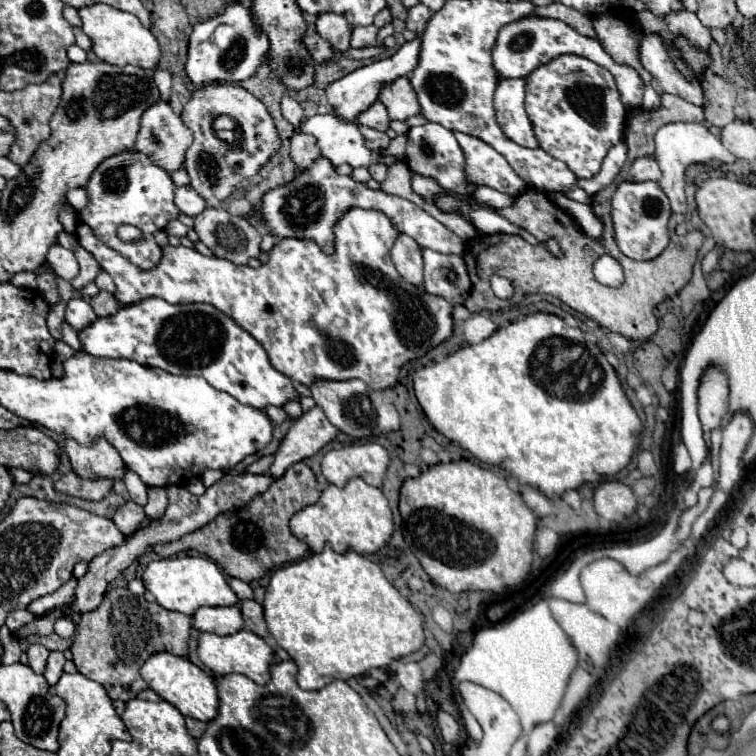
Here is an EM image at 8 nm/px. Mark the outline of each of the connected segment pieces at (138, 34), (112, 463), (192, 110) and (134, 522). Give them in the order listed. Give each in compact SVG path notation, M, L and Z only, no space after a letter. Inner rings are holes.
M95 4L89 8L79 10L81 20L83 20L83 32L93 40L93 52L101 62L115 64L115 66L139 66L145 70L153 70L159 64L161 50L159 42L153 36L149 28L145 28L133 14L115 10L107 4Z
M65 440L65 452L69 456L71 468L79 478L87 480L123 480L125 478L125 464L119 458L117 450L105 442L97 440L93 446L81 446L75 440Z
M211 84L197 90L185 104L181 120L193 132L193 144L187 148L185 154L185 170L189 172L191 186L205 200L215 198L217 202L223 202L235 190L247 186L253 180L253 176L257 176L259 170L279 152L283 142L267 108L253 94L235 84ZM221 114L233 118L235 126L241 130L243 142L239 148L231 148L227 142L217 138L213 130L213 120ZM207 156L211 156L215 162L215 176L211 176L211 166L209 170L205 170L201 164L207 162Z
M133 500L125 502L125 504L115 512L115 518L113 518L115 526L117 526L125 536L133 534L143 520L145 520L145 510L143 510L141 506L137 506Z

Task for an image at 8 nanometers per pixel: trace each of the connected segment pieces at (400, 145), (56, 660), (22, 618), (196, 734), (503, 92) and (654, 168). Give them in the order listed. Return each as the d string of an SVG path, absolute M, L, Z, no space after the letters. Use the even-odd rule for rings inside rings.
M401 134L397 136L391 144L389 144L389 150L385 150L385 154L395 154L395 158L401 158L405 154L405 142L407 142L407 136Z
M59 652L53 656L53 662L47 662L45 678L47 678L47 682L49 682L51 686L61 678L61 674L63 674L63 664L65 664L65 656L59 654Z
M15 610L15 612L11 612L11 614L7 616L7 628L15 634L17 630L21 630L23 626L27 626L27 624L33 622L35 618L39 618L39 616L35 616L33 612L27 612L27 610Z
M185 718L185 722L187 722L187 730L189 730L189 734L193 738L201 738L205 734L205 730L207 730L207 724L205 722L199 722L195 718Z
M503 78L495 90L495 116L507 138L525 148L537 148L537 138L533 134L531 122L523 108L525 100L525 80L523 78Z
M645 156L645 158L637 158L631 166L631 176L635 182L647 182L647 180L653 180L657 182L661 178L661 170L655 162L655 158L651 156Z

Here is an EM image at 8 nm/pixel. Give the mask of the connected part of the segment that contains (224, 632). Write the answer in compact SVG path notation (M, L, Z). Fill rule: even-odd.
M205 606L193 614L193 628L197 628L199 632L215 632L219 636L229 636L243 628L243 616L239 614L239 606Z

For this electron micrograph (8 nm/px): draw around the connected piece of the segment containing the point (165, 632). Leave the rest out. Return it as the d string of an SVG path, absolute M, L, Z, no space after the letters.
M115 588L105 594L99 608L83 614L77 628L77 636L73 638L73 646L71 646L73 662L81 674L103 684L111 700L129 702L137 698L141 690L149 688L147 682L139 674L145 660L155 652L171 652L175 656L187 656L189 632L191 632L191 616L181 614L181 612L169 612L161 608L157 602L147 602L143 596L131 594L127 588Z

